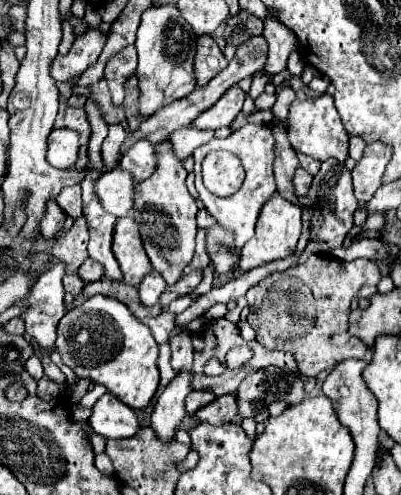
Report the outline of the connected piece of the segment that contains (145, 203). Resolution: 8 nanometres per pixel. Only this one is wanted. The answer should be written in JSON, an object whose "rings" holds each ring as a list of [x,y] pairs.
{"rings":[[[163,140],[153,146],[155,146],[157,168],[147,180],[137,184],[139,196],[135,200],[133,218],[141,226],[139,230],[141,230],[143,246],[153,268],[165,278],[167,284],[175,284],[183,276],[185,266],[193,258],[195,234],[197,234],[197,222],[195,222],[197,204],[185,184],[187,170],[183,168],[183,162],[177,160],[171,142]]]}

